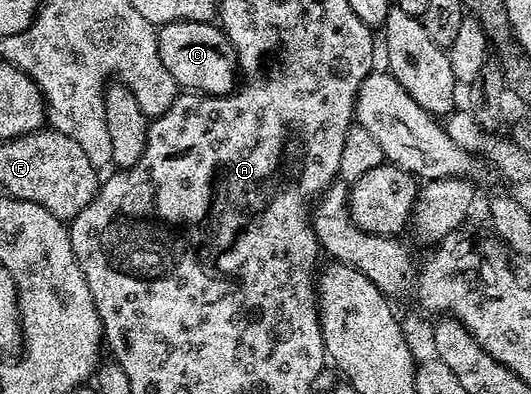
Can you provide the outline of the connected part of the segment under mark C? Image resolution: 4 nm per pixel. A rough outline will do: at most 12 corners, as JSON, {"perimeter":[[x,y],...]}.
{"perimeter":[[167,22],[158,56],[181,91],[238,86],[236,49],[212,22]]}

